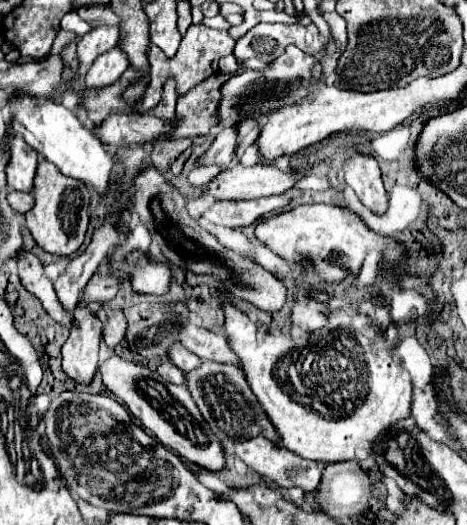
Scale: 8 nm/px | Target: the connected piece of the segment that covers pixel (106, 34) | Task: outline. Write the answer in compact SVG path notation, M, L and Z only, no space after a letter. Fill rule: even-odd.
M101 25L95 31L89 31L81 39L81 43L77 45L77 53L79 53L79 59L81 59L81 69L87 71L101 53L113 49L119 41L119 35L121 35L119 25Z

